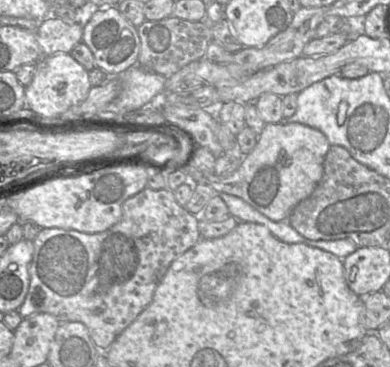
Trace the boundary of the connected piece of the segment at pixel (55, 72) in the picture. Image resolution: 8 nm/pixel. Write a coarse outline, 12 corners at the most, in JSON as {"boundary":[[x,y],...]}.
{"boundary":[[70,53],[42,56],[26,105],[59,116],[87,98],[89,71]]}

